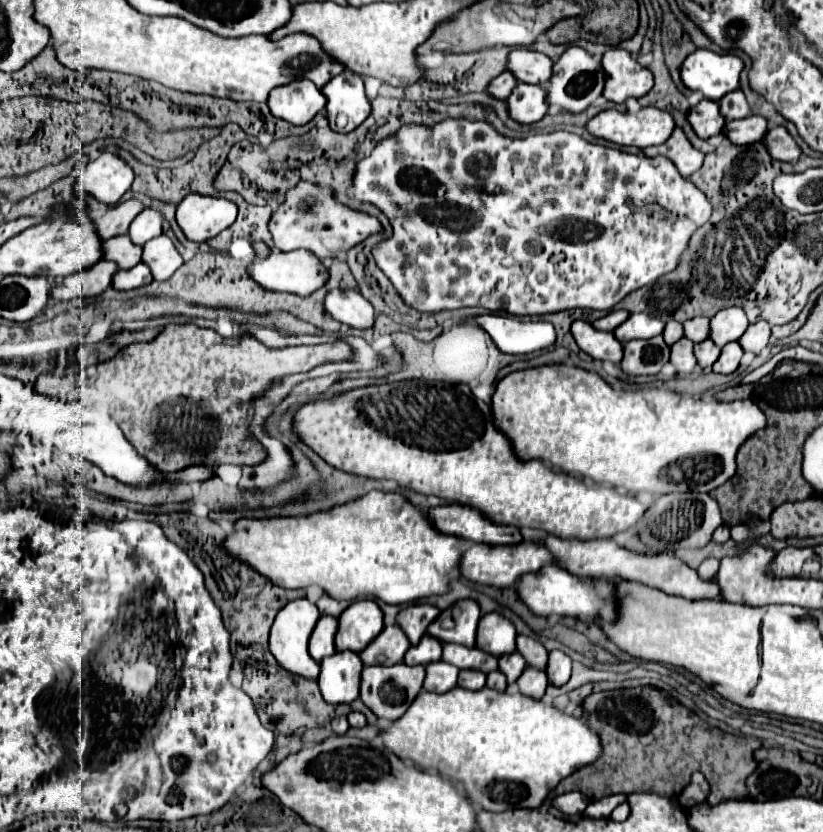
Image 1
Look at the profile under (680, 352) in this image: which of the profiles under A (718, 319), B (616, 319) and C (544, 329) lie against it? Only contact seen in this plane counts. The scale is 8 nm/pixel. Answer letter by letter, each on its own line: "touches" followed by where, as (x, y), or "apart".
A: apart
B: apart
C: apart

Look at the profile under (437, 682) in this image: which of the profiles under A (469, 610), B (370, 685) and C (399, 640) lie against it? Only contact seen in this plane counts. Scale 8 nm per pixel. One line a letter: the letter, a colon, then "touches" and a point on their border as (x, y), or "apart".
A: apart
B: touches (423, 678)
C: apart

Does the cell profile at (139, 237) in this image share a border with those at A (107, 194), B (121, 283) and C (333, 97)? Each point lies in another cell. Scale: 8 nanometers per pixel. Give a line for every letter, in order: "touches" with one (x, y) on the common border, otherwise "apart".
A: apart
B: apart
C: apart

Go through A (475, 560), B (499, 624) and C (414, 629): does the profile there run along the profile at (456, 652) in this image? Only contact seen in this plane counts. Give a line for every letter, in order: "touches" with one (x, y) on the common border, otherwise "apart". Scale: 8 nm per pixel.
A: apart
B: touches (487, 651)
C: apart

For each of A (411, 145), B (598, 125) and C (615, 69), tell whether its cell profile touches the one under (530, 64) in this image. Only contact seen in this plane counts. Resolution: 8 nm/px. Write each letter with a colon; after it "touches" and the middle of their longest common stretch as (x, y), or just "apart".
A: apart
B: apart
C: apart

